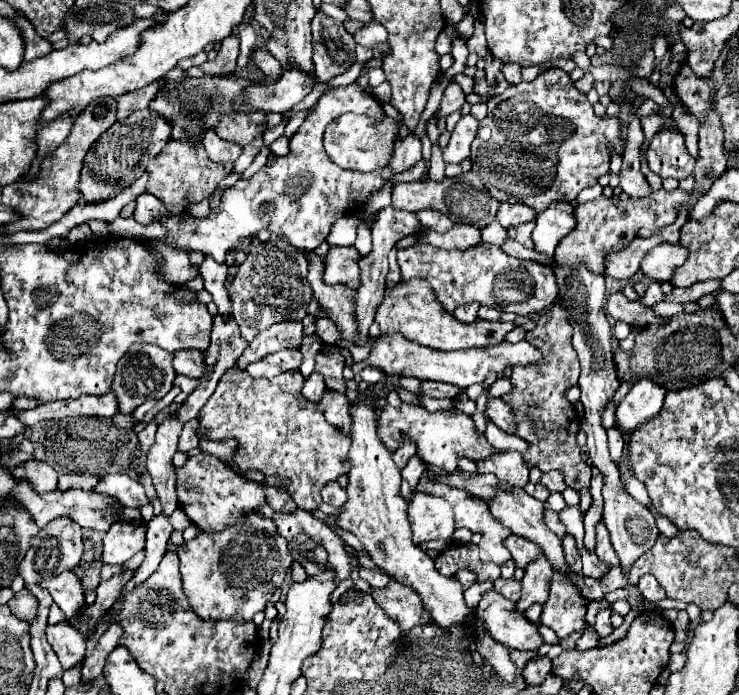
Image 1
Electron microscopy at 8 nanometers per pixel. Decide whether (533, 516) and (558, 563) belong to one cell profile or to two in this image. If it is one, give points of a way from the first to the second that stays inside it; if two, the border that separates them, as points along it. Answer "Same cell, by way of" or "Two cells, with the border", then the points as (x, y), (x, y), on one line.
Same cell, by way of (544, 539)

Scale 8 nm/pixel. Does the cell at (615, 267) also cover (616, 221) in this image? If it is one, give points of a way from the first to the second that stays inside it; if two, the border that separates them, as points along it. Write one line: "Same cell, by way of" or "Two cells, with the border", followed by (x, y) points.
Two cells, with the border (605, 274), (604, 257), (607, 257), (607, 254), (611, 252), (611, 250), (624, 249), (624, 247), (627, 247), (637, 236), (639, 236)

